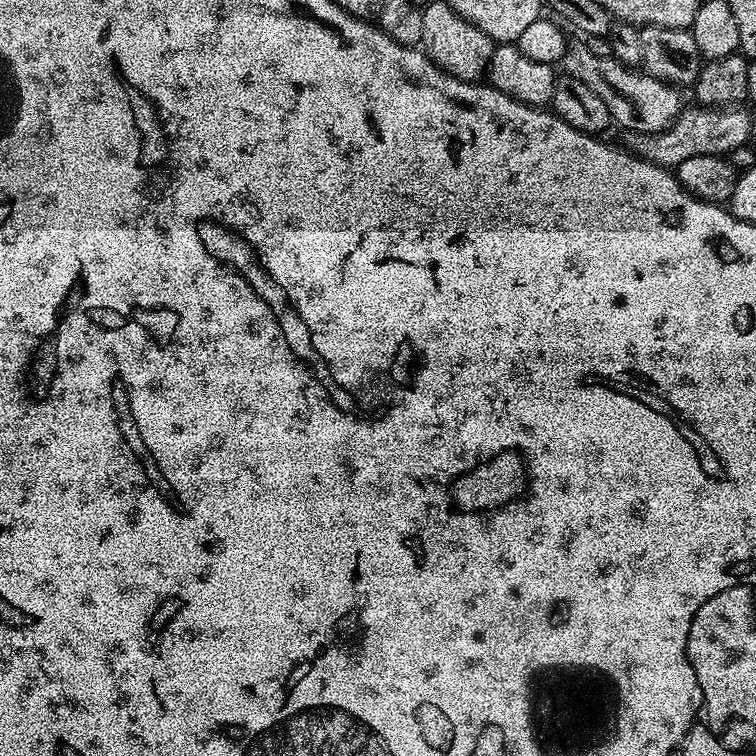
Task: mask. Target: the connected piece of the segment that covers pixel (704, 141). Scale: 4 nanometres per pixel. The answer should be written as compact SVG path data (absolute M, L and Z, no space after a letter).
M744 106L731 108L685 107L669 128L661 132L627 133L626 147L633 156L640 156L669 170L675 170L686 158L699 156L723 156L747 145L752 139L752 116Z

